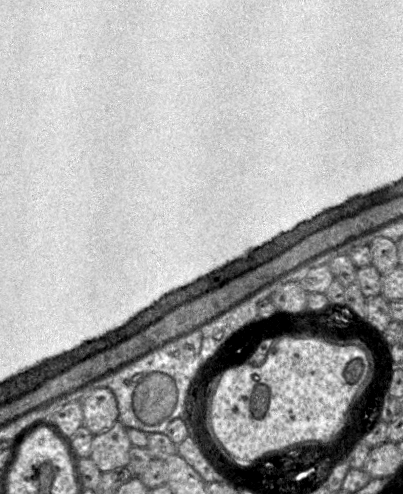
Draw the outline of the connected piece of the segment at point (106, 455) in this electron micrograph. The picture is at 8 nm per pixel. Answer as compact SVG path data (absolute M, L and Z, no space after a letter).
M118 421L110 429L93 436L89 458L101 472L123 469L129 467L132 447L128 429Z

